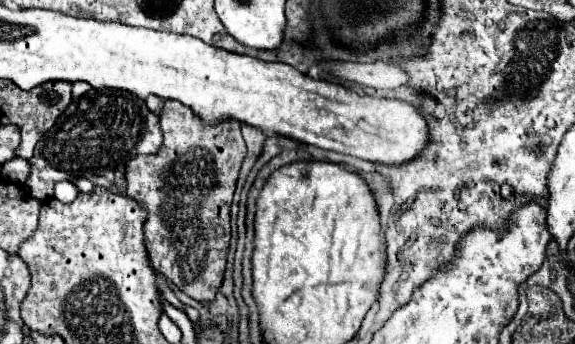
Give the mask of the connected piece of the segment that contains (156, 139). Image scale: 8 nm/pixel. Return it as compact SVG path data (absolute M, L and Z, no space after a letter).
M90 89L80 99L74 99L54 127L40 139L36 153L30 159L30 177L24 185L28 195L44 201L44 197L52 197L52 189L58 181L74 177L96 179L106 169L124 171L130 157L156 153L160 145L162 131L158 115L148 111L142 99L122 89Z

